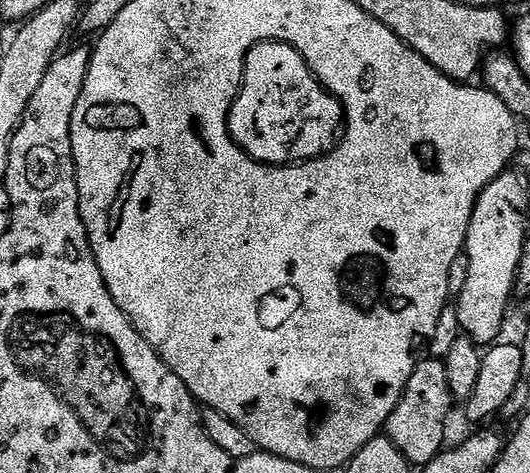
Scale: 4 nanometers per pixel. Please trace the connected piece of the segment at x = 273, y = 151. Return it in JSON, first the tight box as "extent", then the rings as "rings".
{"extent":[228,42,344,166],"rings":[[[259,42],[257,46],[250,48],[250,52],[244,61],[244,79],[240,85],[240,95],[237,96],[235,102],[232,103],[232,110],[228,113],[228,131],[231,132],[232,139],[234,139],[255,162],[264,162],[267,166],[287,166],[289,164],[309,162],[311,158],[318,158],[321,154],[333,149],[333,147],[337,145],[344,125],[344,107],[341,106],[334,95],[328,93],[328,91],[320,85],[319,80],[314,77],[312,70],[306,64],[304,57],[300,55],[289,42]]]}

